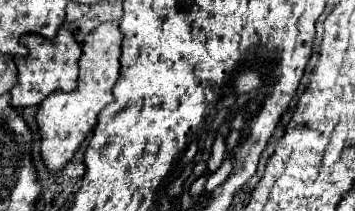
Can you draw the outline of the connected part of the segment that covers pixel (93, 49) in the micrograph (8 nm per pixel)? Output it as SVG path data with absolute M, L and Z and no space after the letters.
M102 23L82 43L82 57L80 57L80 77L78 87L70 93L50 93L36 113L36 123L40 131L40 155L44 165L52 175L58 175L64 165L76 155L82 147L88 133L96 127L98 113L114 101L112 87L120 75L120 45L122 45L122 31L118 23Z

